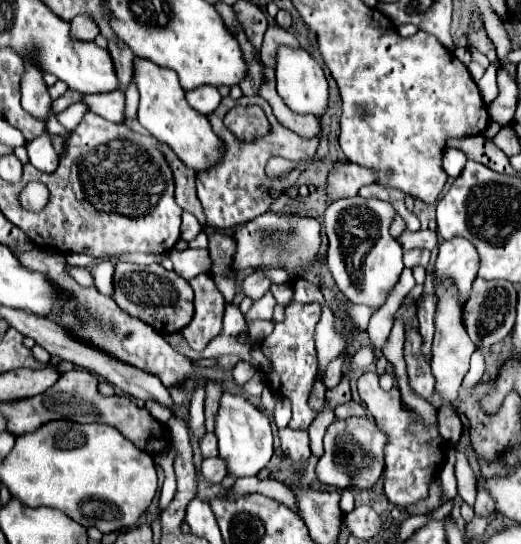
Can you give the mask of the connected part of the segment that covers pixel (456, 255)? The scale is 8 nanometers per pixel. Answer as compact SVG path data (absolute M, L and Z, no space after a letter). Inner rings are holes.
M452 237L440 245L440 253L434 265L434 279L440 277L454 279L460 291L460 301L464 303L468 299L472 281L476 279L478 263L480 255L476 255L472 243L468 243L468 239L464 237Z

